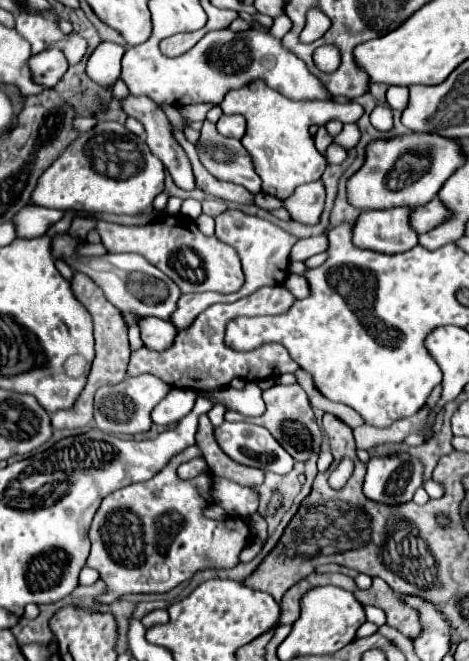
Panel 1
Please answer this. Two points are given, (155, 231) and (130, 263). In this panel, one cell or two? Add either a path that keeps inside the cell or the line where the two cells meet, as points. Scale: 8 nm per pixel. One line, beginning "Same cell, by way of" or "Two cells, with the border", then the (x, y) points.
Two cells, with the border (106, 252), (141, 254), (148, 262), (151, 262), (156, 268), (164, 272), (168, 278), (171, 278), (180, 287), (183, 295)

